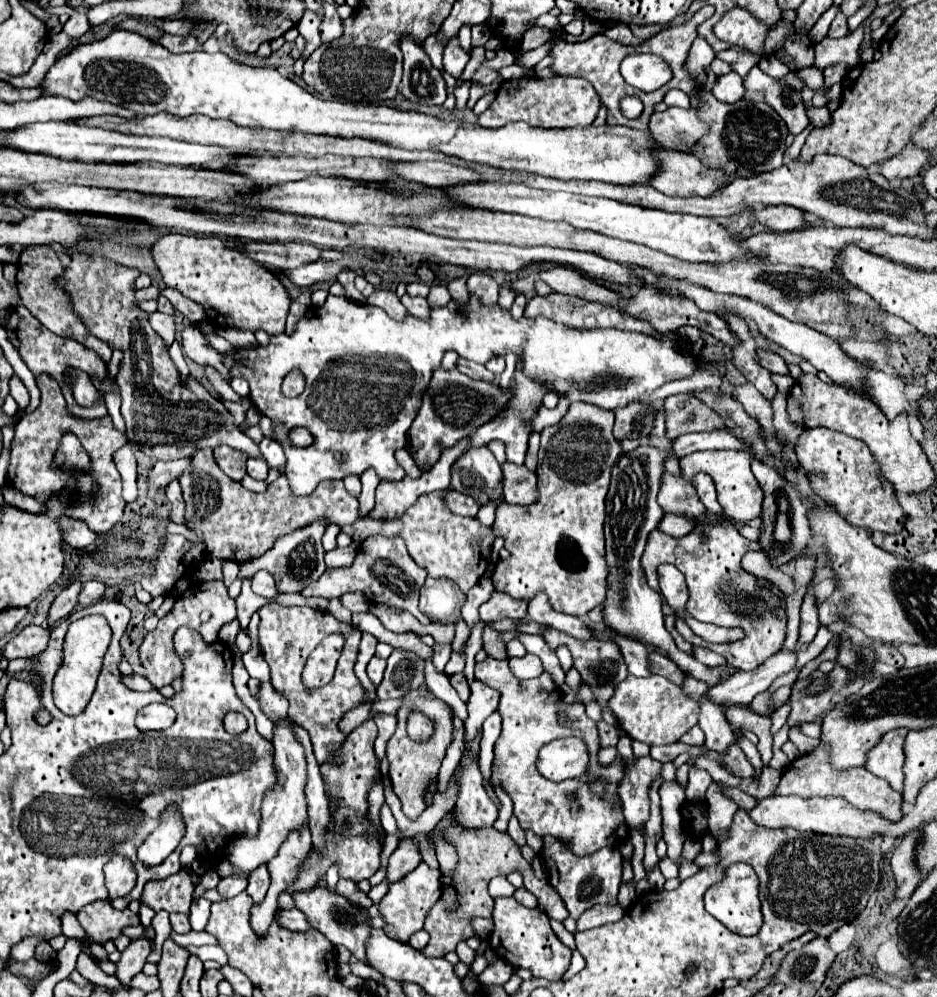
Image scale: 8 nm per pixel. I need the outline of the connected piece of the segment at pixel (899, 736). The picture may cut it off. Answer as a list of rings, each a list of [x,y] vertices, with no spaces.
[[[891,730],[879,738],[879,744],[873,746],[867,754],[865,770],[871,774],[887,780],[893,790],[901,792],[903,788],[903,762],[905,762],[905,752],[903,752],[903,738],[907,730]]]

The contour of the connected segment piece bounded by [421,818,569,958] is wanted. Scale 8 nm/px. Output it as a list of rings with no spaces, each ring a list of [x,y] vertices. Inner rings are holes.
[[[455,818],[451,820],[451,826],[445,830],[445,834],[447,834],[447,840],[455,846],[457,856],[459,856],[459,862],[457,862],[455,870],[449,872],[449,874],[441,874],[441,876],[451,878],[451,896],[455,894],[455,900],[447,898],[449,894],[447,894],[447,884],[445,884],[441,900],[435,904],[433,910],[429,910],[429,916],[425,920],[425,930],[431,934],[431,940],[421,950],[427,958],[439,958],[439,956],[443,958],[447,952],[455,950],[455,946],[461,940],[477,936],[473,926],[471,926],[471,920],[473,918],[487,918],[487,914],[491,914],[493,900],[491,900],[491,896],[487,892],[487,884],[489,884],[489,880],[493,876],[499,876],[499,874],[520,872],[524,880],[524,887],[537,896],[539,908],[545,914],[549,914],[549,918],[555,918],[555,920],[563,922],[569,916],[567,908],[563,906],[563,900],[557,894],[557,890],[549,884],[547,879],[539,880],[533,874],[533,868],[523,859],[521,852],[517,852],[515,842],[507,834],[497,832],[495,828],[463,830],[463,826],[459,826],[455,822]]]

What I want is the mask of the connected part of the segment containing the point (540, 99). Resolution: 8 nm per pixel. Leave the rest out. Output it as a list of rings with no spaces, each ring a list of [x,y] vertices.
[[[519,78],[503,82],[497,98],[487,112],[479,116],[479,126],[499,128],[507,122],[527,122],[535,128],[575,128],[591,126],[601,108],[595,88],[583,78]]]

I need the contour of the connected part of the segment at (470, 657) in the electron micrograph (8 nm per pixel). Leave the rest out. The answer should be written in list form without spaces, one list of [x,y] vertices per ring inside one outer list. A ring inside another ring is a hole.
[[[479,620],[473,627],[469,639],[467,641],[467,647],[465,650],[466,663],[463,672],[465,673],[466,680],[471,684],[474,679],[474,668],[475,668],[475,655],[482,648],[482,631],[485,626],[485,622]]]

